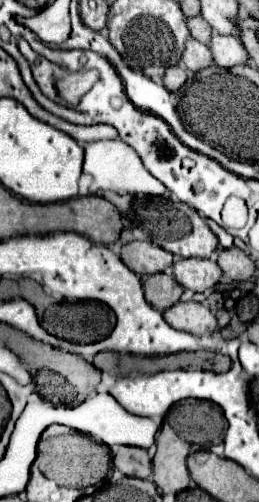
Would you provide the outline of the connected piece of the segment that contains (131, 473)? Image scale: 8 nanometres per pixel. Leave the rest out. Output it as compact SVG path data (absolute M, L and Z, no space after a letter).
M118 447L112 459L114 467L126 475L126 477L138 477L138 479L148 479L152 475L150 467L150 457L144 449L136 447Z

